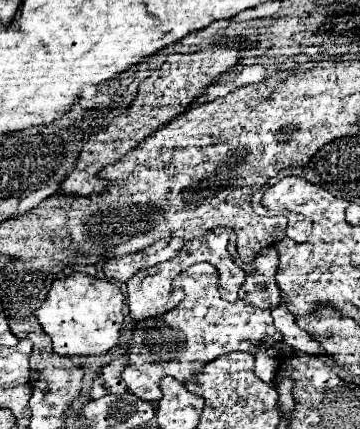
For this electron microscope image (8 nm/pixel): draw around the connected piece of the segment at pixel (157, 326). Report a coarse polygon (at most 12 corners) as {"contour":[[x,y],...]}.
{"contour":[[215,266],[135,324],[123,380],[149,402],[227,352],[281,342],[269,310],[221,300]]}

